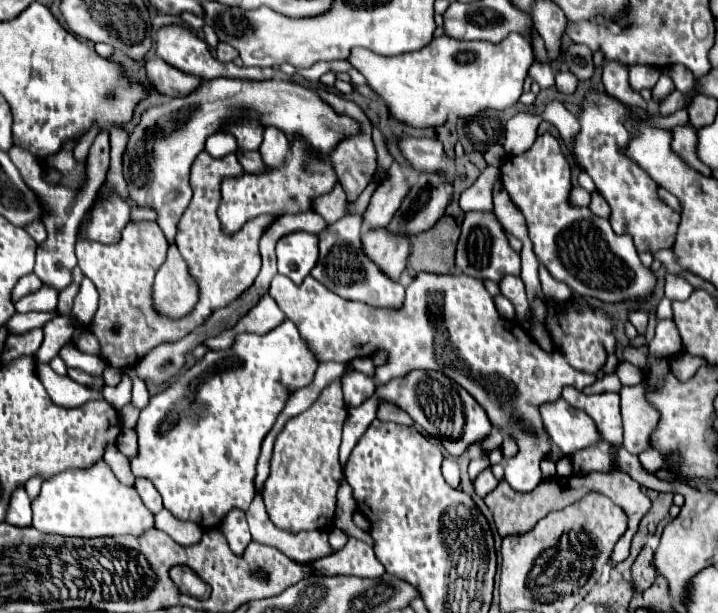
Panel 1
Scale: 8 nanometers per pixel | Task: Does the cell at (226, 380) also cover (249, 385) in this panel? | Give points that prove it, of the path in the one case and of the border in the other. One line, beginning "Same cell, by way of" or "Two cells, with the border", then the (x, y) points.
Same cell, by way of (233, 373)

